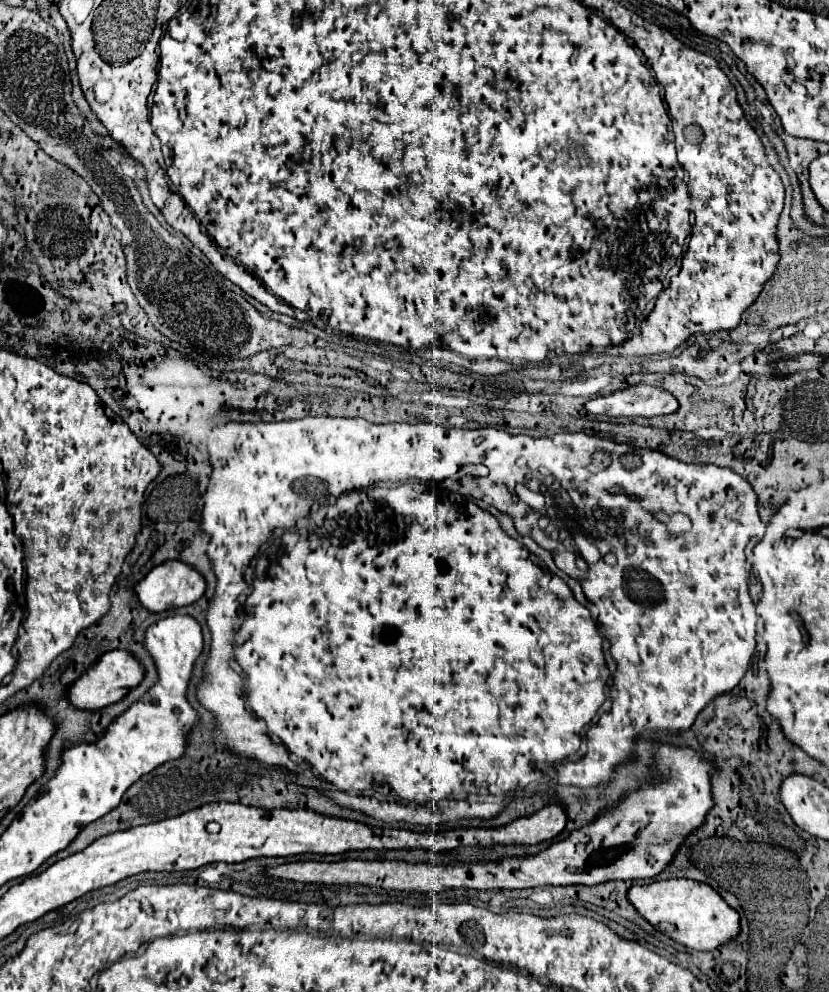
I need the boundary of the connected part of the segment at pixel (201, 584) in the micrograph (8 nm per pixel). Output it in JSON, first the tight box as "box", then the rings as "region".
{"box":[136,561,206,613],"region":[[[168,561],[154,567],[136,587],[140,603],[154,613],[192,605],[204,597],[204,591],[206,579],[202,573],[182,561]]]}

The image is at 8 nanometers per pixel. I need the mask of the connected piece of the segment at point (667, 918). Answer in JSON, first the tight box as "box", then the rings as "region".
{"box":[628,879,740,951],"region":[[[668,879],[652,881],[648,885],[632,885],[628,899],[658,931],[696,951],[716,951],[740,935],[738,911],[728,907],[722,895],[714,887],[708,887],[708,883],[694,879]]]}

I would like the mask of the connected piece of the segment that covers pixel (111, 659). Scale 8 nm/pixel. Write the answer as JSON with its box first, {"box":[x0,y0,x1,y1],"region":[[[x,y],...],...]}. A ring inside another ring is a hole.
{"box":[70,651,144,709],"region":[[[110,651],[70,687],[70,703],[82,709],[104,709],[126,697],[130,689],[136,689],[144,681],[144,673],[144,665],[130,651]]]}

